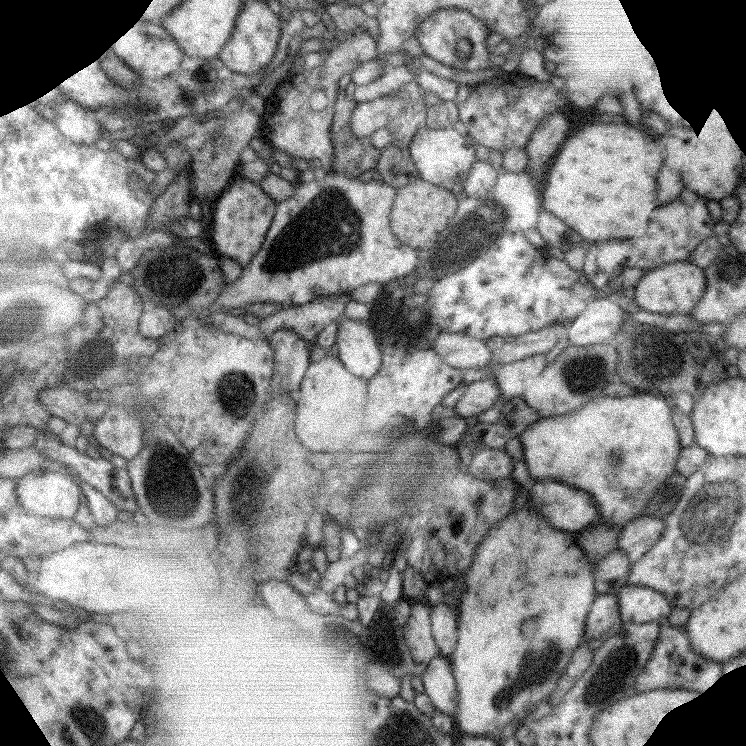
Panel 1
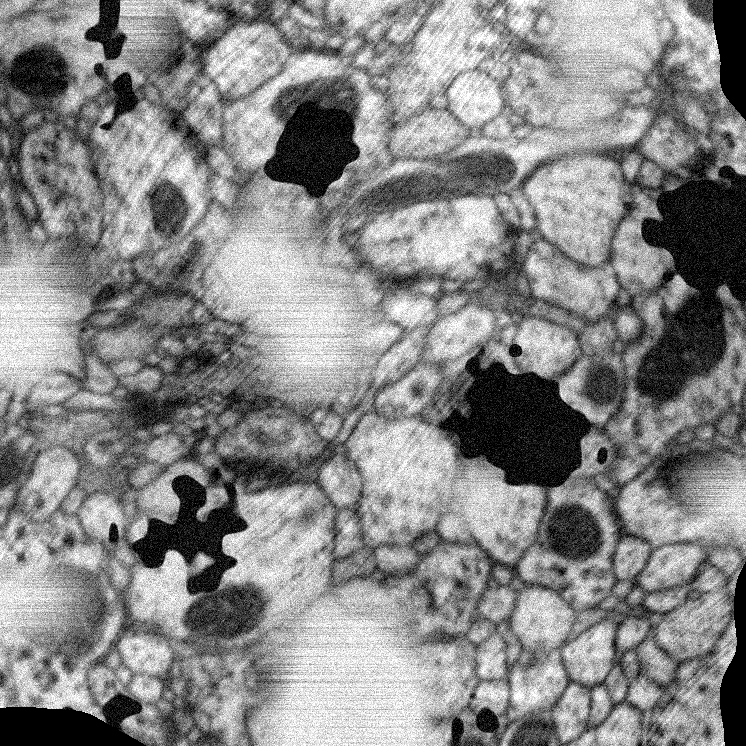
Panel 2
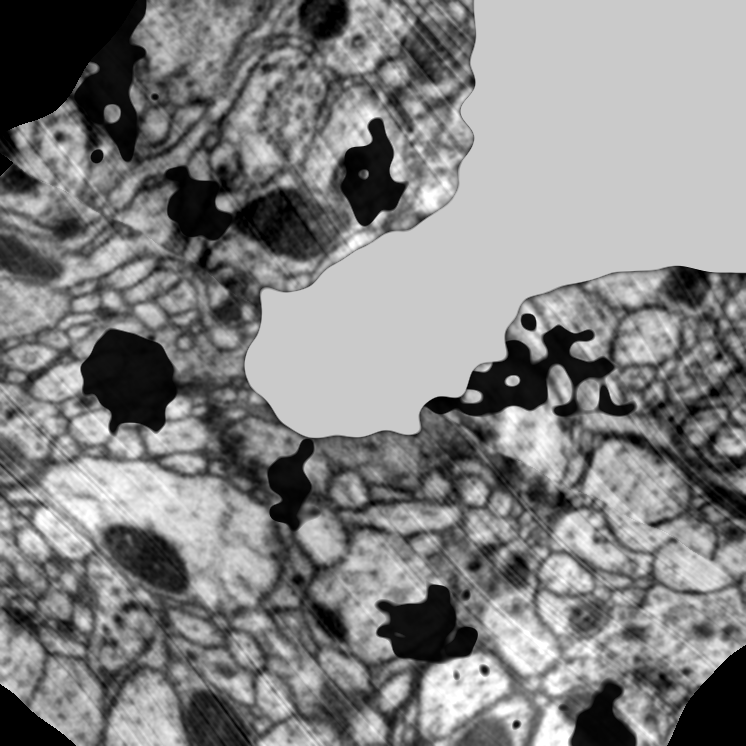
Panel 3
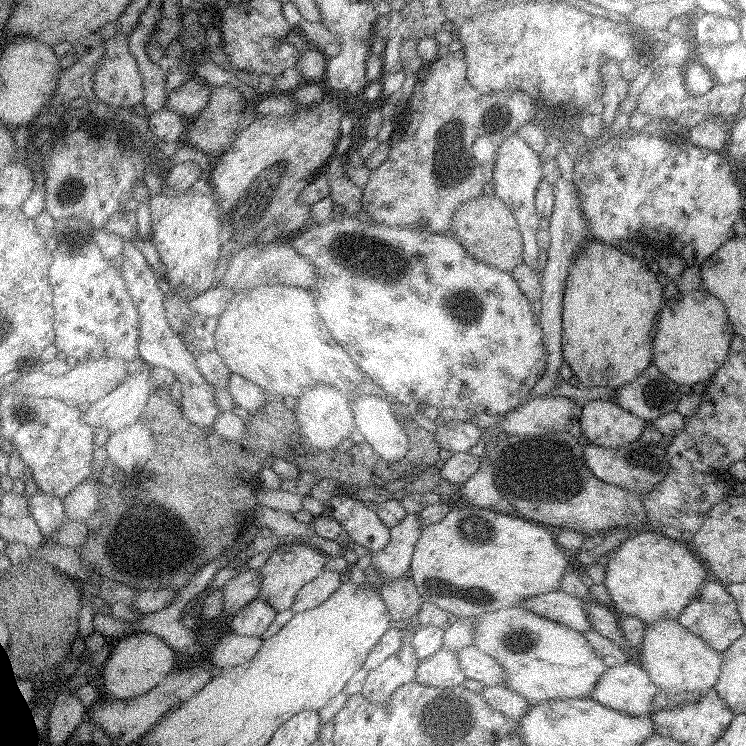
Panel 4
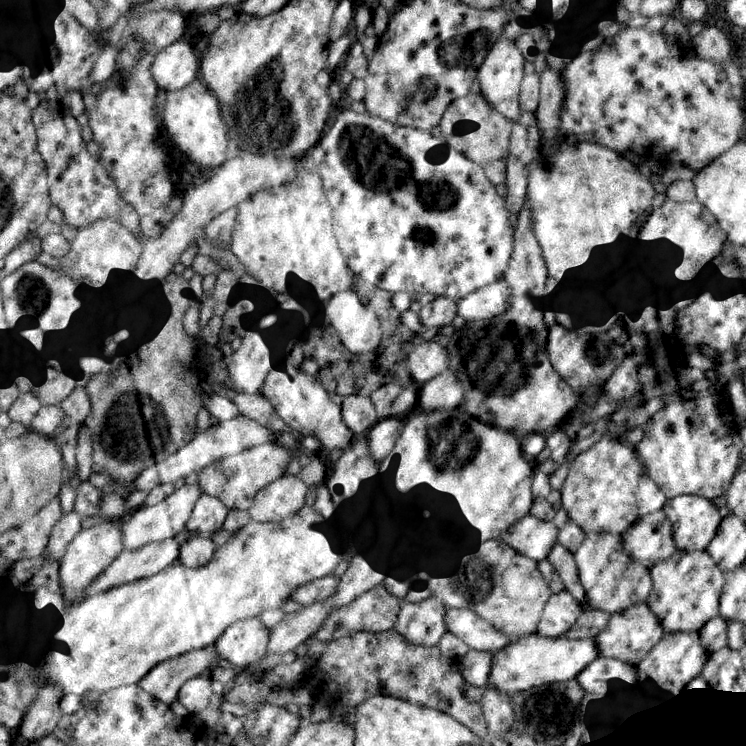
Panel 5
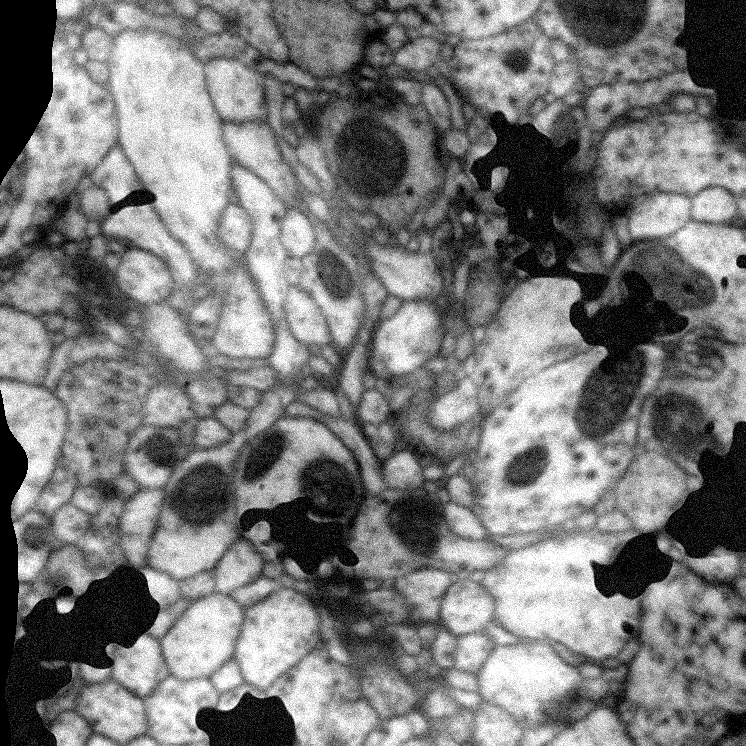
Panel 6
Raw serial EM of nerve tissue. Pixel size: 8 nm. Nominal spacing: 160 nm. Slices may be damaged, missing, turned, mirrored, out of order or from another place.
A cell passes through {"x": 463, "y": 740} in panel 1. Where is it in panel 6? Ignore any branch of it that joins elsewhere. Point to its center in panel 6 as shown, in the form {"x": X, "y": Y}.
{"x": 144, "y": 280}

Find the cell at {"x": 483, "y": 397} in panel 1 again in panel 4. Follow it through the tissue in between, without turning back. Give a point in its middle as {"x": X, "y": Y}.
{"x": 457, "y": 438}

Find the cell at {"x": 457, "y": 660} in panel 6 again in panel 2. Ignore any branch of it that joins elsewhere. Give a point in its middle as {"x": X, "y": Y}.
{"x": 548, "y": 271}

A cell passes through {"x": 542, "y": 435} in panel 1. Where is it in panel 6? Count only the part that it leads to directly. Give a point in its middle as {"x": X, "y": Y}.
{"x": 301, "y": 486}

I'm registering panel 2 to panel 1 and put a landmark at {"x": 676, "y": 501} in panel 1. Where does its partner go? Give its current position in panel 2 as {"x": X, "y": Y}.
{"x": 423, "y": 549}

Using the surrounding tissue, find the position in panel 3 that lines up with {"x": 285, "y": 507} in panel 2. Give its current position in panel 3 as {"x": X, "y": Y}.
{"x": 239, "y": 513}

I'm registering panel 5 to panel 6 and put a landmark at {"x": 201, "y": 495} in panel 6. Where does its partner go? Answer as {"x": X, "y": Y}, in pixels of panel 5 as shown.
{"x": 467, "y": 578}

